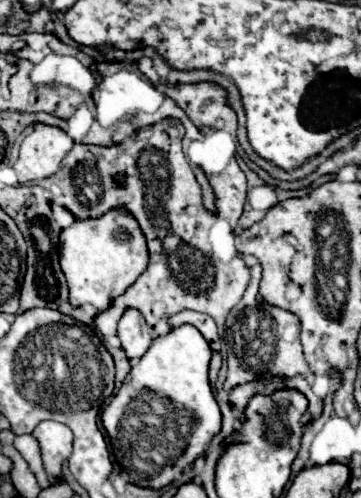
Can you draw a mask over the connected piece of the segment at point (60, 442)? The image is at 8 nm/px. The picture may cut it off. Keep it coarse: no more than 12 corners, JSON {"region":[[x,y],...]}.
{"region":[[40,422],[40,442],[50,482],[72,454],[72,430],[60,422]]}

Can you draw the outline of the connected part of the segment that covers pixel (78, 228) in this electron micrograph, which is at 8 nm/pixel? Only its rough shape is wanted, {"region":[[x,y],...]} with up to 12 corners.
{"region":[[120,210],[60,232],[70,304],[102,312],[146,270]]}

